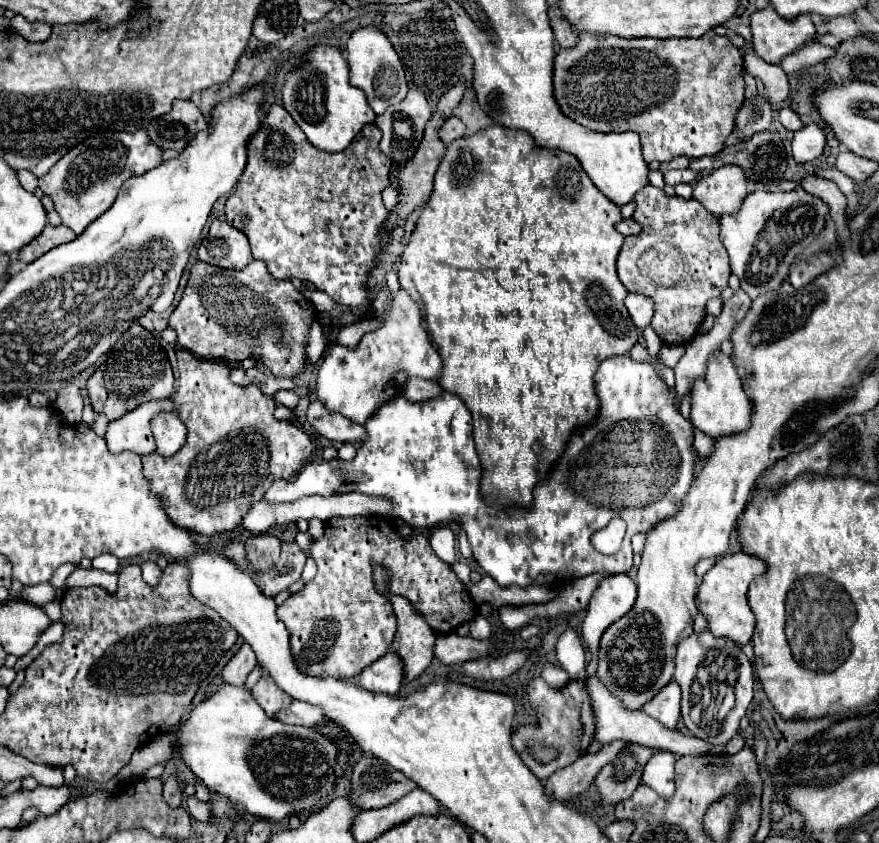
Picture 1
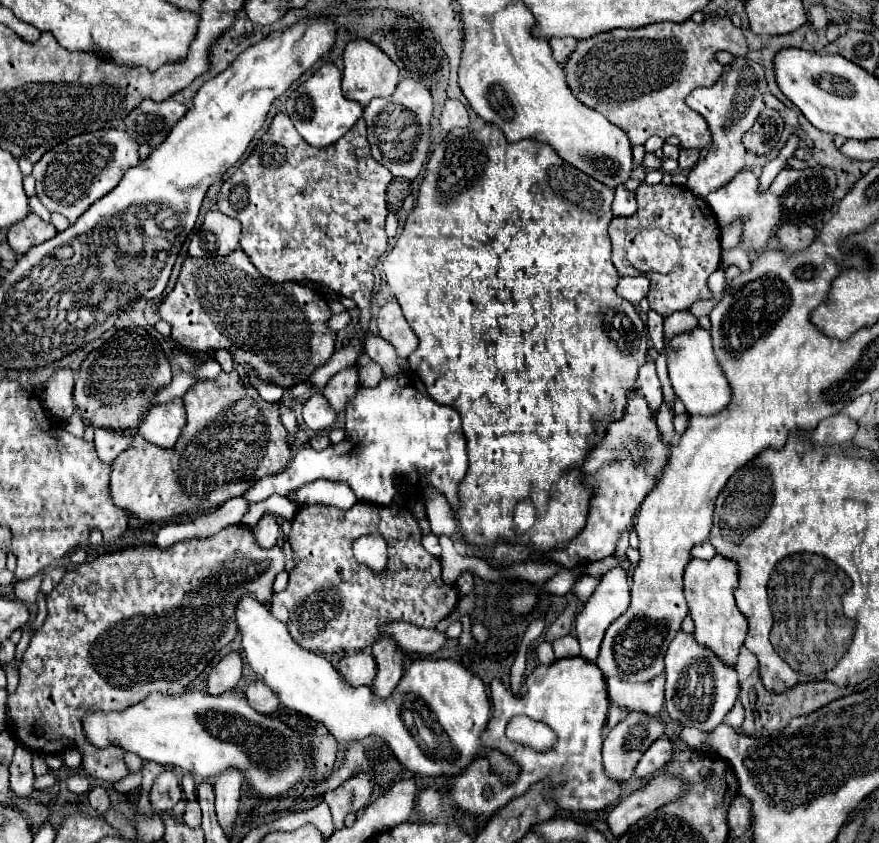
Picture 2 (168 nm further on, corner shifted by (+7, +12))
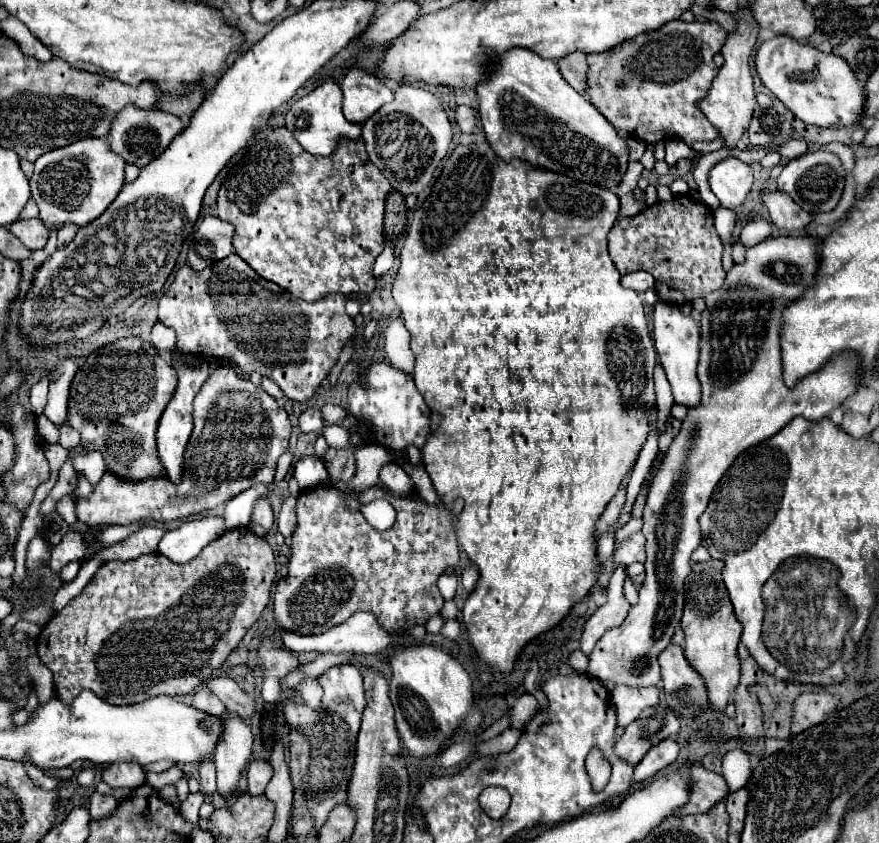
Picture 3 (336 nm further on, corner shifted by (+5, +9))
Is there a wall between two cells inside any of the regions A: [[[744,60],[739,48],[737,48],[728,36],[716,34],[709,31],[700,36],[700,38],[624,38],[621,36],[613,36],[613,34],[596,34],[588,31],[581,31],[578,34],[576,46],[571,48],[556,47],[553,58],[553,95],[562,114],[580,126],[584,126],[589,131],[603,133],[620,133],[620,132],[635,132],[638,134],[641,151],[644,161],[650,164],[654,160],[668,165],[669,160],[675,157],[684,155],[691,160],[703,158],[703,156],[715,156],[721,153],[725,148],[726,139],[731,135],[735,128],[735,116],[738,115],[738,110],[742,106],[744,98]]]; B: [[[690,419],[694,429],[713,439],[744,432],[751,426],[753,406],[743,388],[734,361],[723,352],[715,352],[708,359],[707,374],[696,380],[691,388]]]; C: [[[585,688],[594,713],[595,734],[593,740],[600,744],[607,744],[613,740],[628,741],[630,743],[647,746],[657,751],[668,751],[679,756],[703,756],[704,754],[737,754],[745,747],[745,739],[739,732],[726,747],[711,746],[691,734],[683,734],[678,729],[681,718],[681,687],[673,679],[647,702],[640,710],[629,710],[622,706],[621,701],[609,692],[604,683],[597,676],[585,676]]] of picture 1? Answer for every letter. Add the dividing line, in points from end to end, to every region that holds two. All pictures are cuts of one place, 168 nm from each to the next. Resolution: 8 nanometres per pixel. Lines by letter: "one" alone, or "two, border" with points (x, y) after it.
A: one
B: one
C: two, border (640, 709), (666, 727), (678, 731)

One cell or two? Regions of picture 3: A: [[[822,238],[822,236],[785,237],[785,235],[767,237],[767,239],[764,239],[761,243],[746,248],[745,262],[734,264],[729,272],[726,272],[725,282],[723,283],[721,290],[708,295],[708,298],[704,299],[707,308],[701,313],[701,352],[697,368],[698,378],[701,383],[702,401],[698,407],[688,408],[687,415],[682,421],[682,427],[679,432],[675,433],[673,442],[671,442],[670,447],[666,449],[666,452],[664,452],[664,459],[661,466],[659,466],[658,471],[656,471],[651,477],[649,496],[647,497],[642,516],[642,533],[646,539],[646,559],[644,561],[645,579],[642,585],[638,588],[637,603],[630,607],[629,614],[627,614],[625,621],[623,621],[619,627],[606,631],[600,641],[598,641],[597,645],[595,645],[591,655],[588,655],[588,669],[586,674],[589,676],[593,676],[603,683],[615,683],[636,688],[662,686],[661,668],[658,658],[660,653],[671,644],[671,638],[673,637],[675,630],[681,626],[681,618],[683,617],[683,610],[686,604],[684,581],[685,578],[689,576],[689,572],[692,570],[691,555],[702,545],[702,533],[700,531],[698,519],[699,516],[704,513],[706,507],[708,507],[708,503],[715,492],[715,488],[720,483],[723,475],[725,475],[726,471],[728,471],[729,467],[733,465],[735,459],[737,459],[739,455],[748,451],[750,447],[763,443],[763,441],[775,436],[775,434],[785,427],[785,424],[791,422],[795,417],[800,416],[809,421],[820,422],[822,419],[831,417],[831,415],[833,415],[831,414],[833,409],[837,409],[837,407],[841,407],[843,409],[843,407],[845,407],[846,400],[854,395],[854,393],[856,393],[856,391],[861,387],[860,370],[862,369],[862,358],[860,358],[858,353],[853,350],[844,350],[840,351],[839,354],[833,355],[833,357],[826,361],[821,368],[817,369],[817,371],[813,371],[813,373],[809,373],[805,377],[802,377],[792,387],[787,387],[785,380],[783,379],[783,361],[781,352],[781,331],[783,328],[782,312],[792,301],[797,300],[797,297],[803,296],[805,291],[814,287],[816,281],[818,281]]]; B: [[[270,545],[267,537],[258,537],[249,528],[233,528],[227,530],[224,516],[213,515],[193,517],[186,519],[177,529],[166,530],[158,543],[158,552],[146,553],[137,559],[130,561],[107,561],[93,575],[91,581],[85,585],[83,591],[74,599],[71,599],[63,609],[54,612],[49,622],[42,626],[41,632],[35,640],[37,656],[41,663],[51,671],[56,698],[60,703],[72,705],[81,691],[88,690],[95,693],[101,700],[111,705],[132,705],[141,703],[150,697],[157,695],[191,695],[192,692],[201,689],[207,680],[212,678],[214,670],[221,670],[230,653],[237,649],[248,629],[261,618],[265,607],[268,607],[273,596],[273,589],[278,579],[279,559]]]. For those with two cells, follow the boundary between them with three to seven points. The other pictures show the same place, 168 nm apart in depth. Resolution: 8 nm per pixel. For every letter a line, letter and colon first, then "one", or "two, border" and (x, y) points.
A: one
B: two, border (226, 529), (187, 562), (175, 562), (158, 552)

